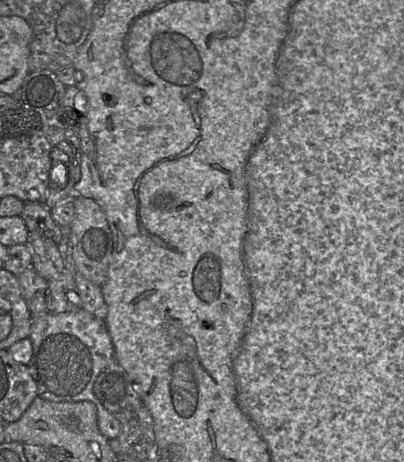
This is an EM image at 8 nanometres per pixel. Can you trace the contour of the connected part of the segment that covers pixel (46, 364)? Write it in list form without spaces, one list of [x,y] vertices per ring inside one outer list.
[[[80,308],[75,312],[32,315],[29,339],[32,359],[29,373],[37,386],[37,396],[52,402],[89,401],[95,405],[97,426],[107,439],[117,438],[121,424],[93,392],[99,374],[114,360],[114,346],[105,321]]]

